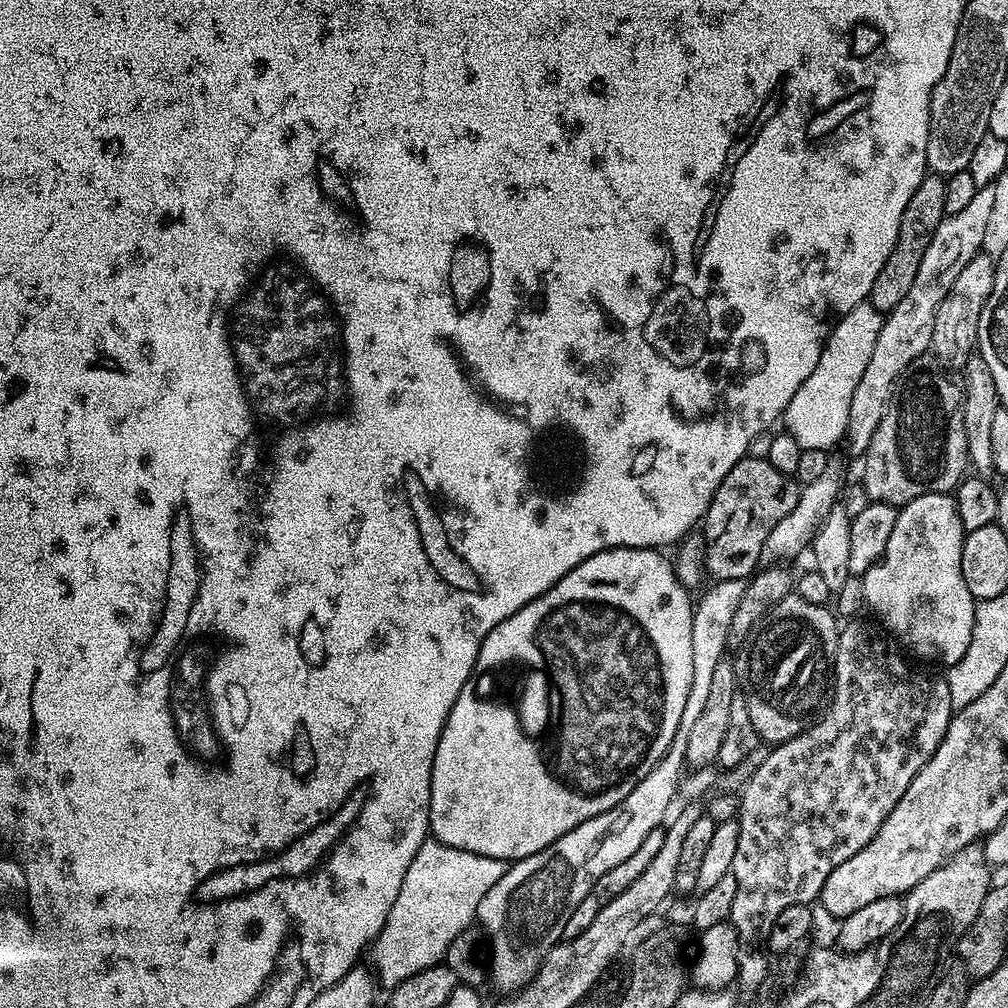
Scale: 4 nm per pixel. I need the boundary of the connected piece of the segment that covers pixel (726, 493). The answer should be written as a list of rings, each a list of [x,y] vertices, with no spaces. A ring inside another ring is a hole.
[[[747,455],[734,466],[734,470],[730,470],[730,474],[726,474],[726,478],[722,478],[722,482],[718,486],[718,490],[714,494],[714,498],[708,507],[708,513],[704,515],[702,521],[702,529],[704,528],[704,564],[702,560],[702,568],[712,575],[713,581],[717,580],[744,580],[751,577],[757,571],[760,564],[760,555],[762,554],[762,546],[766,546],[766,538],[770,538],[770,530],[774,530],[774,526],[778,526],[778,522],[782,522],[782,518],[786,518],[786,514],[790,514],[790,510],[794,510],[794,506],[800,497],[800,488],[797,481],[790,476],[783,476],[778,470],[774,470],[774,466],[770,466],[767,458],[759,456]]]

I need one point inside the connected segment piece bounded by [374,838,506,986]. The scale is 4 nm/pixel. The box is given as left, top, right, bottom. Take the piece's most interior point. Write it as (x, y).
(440, 895)

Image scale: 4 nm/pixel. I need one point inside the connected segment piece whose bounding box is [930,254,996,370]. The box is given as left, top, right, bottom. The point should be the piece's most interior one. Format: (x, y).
(956, 325)

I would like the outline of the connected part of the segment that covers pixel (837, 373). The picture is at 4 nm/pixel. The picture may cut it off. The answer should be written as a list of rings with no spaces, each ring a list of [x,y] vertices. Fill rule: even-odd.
[[[865,302],[854,306],[854,310],[839,317],[832,325],[832,333],[828,335],[818,358],[818,366],[814,366],[810,378],[798,386],[798,394],[790,398],[790,406],[786,406],[782,417],[783,431],[792,436],[800,448],[828,452],[845,437],[850,418],[850,398],[854,398],[854,389],[866,371],[870,354],[874,354],[874,342],[878,342],[884,317],[885,313]]]

